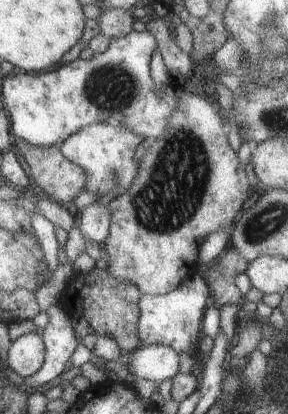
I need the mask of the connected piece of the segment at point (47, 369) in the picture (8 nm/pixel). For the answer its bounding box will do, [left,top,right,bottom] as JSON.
[19,303,78,390]

